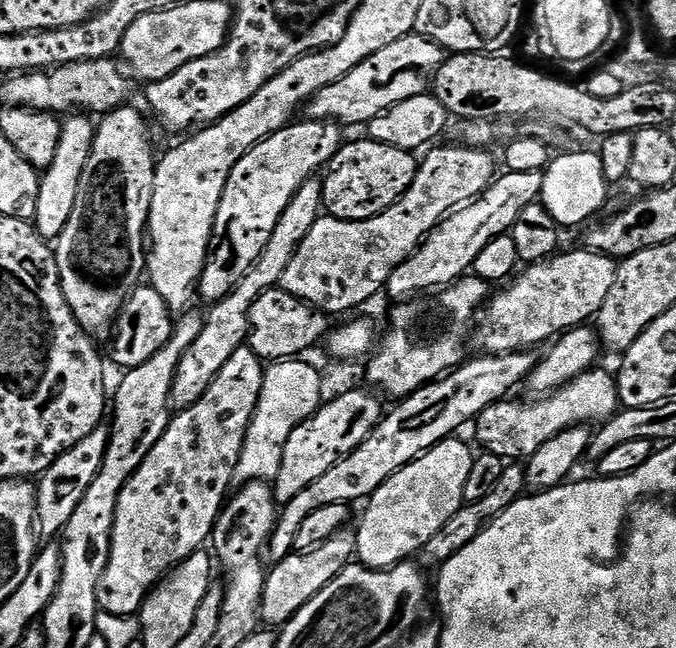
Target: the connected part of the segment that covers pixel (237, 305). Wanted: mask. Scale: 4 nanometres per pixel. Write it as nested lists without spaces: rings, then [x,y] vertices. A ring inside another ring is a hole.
[[[316,178],[307,180],[298,190],[298,194],[294,194],[294,198],[290,200],[290,206],[286,206],[286,210],[282,212],[282,218],[274,228],[270,242],[266,242],[266,250],[262,250],[258,262],[254,262],[252,269],[242,278],[242,282],[238,282],[238,286],[230,295],[215,301],[209,307],[212,309],[207,309],[202,334],[196,339],[196,345],[184,355],[184,361],[180,363],[176,373],[176,387],[172,389],[171,403],[177,409],[183,410],[194,406],[194,402],[198,402],[198,398],[202,398],[202,394],[210,390],[210,382],[218,378],[218,370],[226,366],[226,361],[234,355],[234,350],[245,347],[248,339],[250,306],[258,302],[263,292],[280,284],[282,274],[286,274],[286,266],[290,266],[290,258],[294,258],[306,234],[310,234],[314,222],[320,219],[323,207],[324,194],[321,181]]]

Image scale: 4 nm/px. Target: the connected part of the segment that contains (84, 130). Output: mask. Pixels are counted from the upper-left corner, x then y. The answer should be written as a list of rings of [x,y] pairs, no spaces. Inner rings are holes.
[[[72,114],[61,123],[58,149],[54,154],[54,161],[41,175],[38,210],[34,221],[36,231],[49,242],[55,241],[56,237],[62,234],[62,230],[66,230],[66,222],[70,222],[74,202],[78,199],[78,185],[81,182],[82,171],[92,153],[94,136],[95,123],[87,115]]]

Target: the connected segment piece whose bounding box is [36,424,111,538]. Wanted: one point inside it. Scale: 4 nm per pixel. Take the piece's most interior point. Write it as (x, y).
(61, 488)

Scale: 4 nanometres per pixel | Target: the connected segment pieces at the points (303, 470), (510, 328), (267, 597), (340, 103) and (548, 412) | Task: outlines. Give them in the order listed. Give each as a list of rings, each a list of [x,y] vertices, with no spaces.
[[[357,390],[345,394],[329,404],[321,403],[318,411],[306,422],[298,425],[294,434],[290,434],[286,450],[282,452],[282,470],[274,481],[277,505],[290,503],[297,494],[302,494],[302,490],[306,490],[306,486],[318,482],[318,478],[322,478],[322,474],[326,474],[330,466],[358,450],[358,446],[362,446],[362,442],[366,442],[368,435],[380,425],[381,397],[371,391],[364,391]]]
[[[561,251],[538,264],[529,264],[524,273],[521,271],[504,286],[509,288],[502,289],[497,296],[495,293],[478,320],[478,336],[480,332],[480,344],[484,347],[481,349],[494,356],[532,350],[543,340],[551,341],[573,328],[587,325],[599,314],[602,302],[606,302],[614,287],[618,264],[613,257],[601,252],[583,251]]]
[[[341,530],[312,552],[296,552],[287,556],[285,560],[275,561],[271,565],[272,573],[269,571],[264,577],[264,593],[262,594],[262,606],[260,607],[261,621],[268,626],[276,626],[272,624],[277,624],[277,626],[288,624],[294,618],[294,614],[298,614],[298,610],[302,610],[302,606],[306,606],[306,602],[310,602],[310,598],[314,598],[319,592],[326,590],[326,586],[330,586],[330,582],[334,582],[334,578],[338,578],[338,574],[342,574],[342,570],[353,563],[355,556],[355,531]]]
[[[413,34],[398,38],[398,42],[390,42],[390,46],[366,58],[362,66],[354,66],[346,78],[314,94],[314,98],[310,98],[306,105],[307,119],[331,120],[344,126],[367,126],[375,116],[390,110],[390,106],[398,106],[398,102],[406,102],[406,98],[425,95],[445,59],[444,49],[424,36]]]
[[[597,366],[589,372],[578,374],[578,378],[566,382],[566,386],[562,386],[557,392],[550,392],[546,396],[532,399],[533,401],[512,399],[505,398],[496,404],[486,406],[486,410],[482,410],[482,414],[474,421],[476,440],[481,444],[481,449],[495,456],[501,456],[505,462],[527,462],[534,454],[538,454],[538,450],[542,450],[542,446],[546,446],[546,442],[550,442],[550,438],[558,438],[558,434],[571,428],[591,424],[599,426],[611,419],[622,408],[615,375],[611,371],[608,373],[603,366]]]

